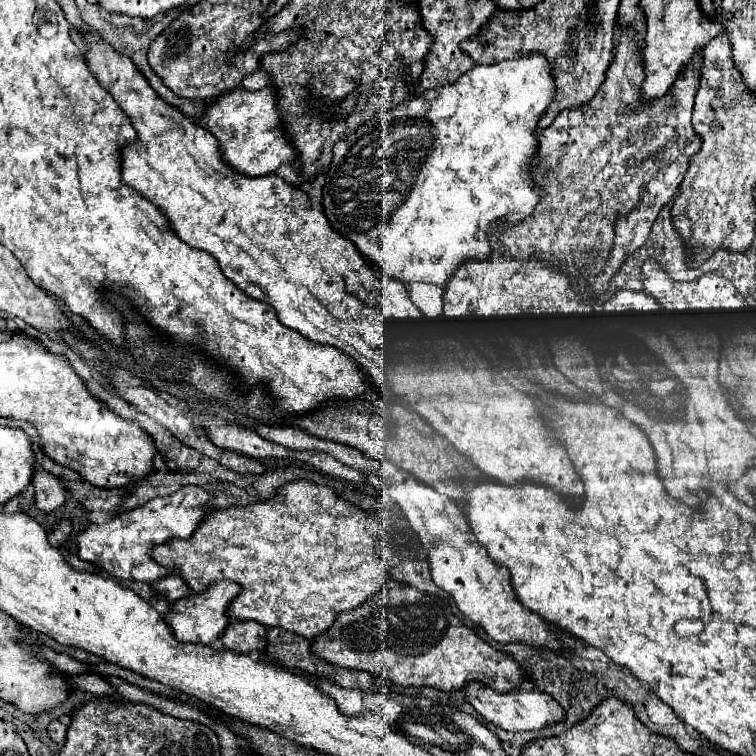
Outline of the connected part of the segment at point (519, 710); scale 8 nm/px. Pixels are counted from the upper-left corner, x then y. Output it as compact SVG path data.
M471 681L465 685L465 699L473 705L473 709L487 721L493 723L505 731L539 731L547 725L559 723L565 717L563 707L547 693L539 693L535 689L531 691L509 691L509 693L497 693L491 687L479 685L477 681Z

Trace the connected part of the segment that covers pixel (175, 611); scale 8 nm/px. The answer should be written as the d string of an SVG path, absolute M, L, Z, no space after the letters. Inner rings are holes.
M215 581L211 583L203 593L189 593L183 599L175 601L169 611L165 613L165 621L171 627L173 635L181 641L181 643L203 643L203 645L211 645L215 639L219 639L219 635L225 631L229 619L227 619L227 607L231 603L231 599L237 597L241 589L235 587L233 581Z

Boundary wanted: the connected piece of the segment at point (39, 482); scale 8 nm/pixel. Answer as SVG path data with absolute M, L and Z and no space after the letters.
M37 471L33 475L35 485L35 507L41 511L53 511L61 507L67 499L67 491L63 489L61 479L49 475L47 471Z

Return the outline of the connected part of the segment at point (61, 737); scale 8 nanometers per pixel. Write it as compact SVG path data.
M51 721L49 727L47 727L47 733L49 733L49 737L51 737L57 745L63 745L63 743L65 743L65 737L67 737L67 727L65 727L61 721Z

